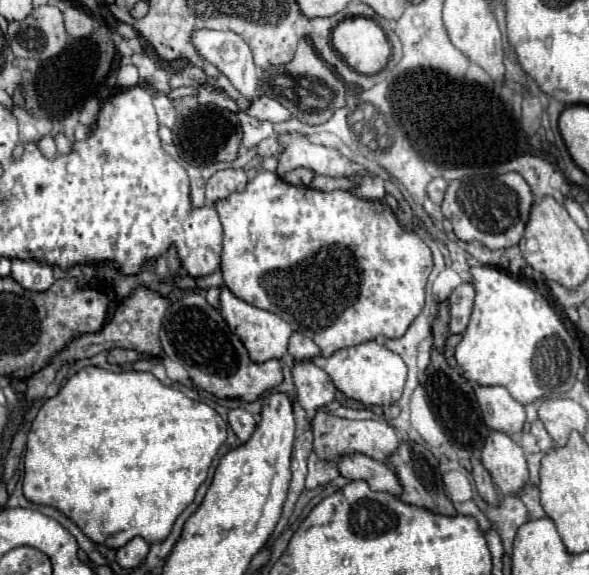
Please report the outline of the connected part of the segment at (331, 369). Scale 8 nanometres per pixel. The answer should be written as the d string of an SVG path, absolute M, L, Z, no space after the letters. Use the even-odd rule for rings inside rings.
M363 342L359 346L337 350L333 356L323 360L323 370L329 374L335 388L339 388L347 398L353 398L365 406L397 402L403 394L403 384L407 378L407 366L401 356L377 342Z

